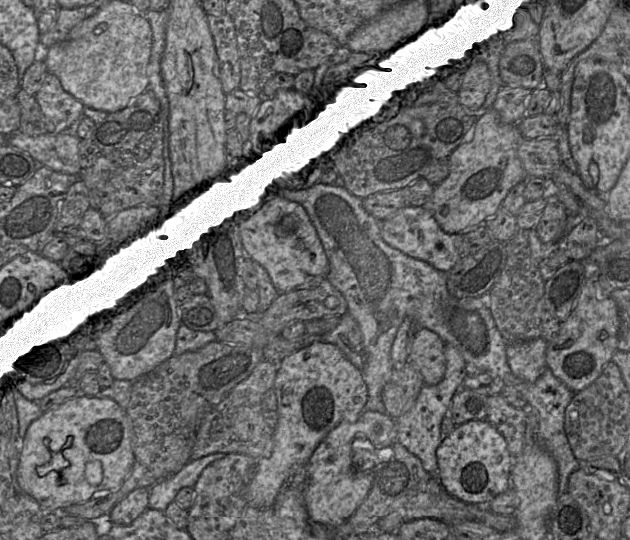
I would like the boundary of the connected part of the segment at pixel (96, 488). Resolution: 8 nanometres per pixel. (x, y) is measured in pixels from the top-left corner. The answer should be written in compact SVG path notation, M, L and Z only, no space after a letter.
M80 393L29 421L19 452L17 480L44 510L65 512L70 505L117 490L134 462L133 429L126 410L111 398Z

